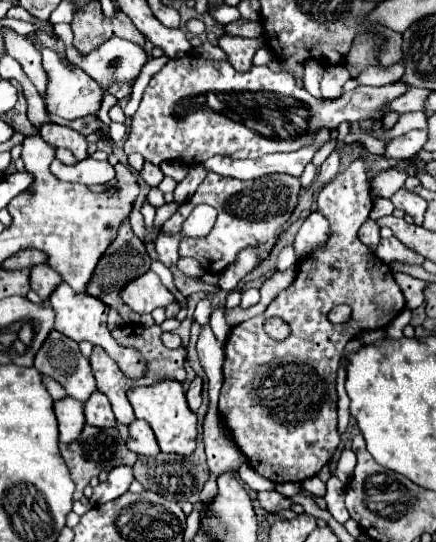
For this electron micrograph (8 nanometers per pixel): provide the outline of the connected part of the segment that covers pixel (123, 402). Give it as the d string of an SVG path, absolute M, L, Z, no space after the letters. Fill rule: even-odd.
M99 346L93 348L89 362L91 362L93 374L97 380L97 390L109 398L117 422L129 426L135 420L135 414L133 414L133 408L125 394L131 386L135 386L135 380L129 380L127 376L123 376L119 366L115 362L111 362L111 358Z

